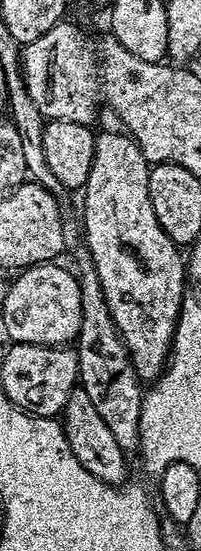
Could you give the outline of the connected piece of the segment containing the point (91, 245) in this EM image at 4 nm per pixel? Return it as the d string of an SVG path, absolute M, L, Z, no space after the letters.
M126 132L119 133L99 133L95 139L95 154L93 155L93 167L89 167L89 179L83 184L81 196L83 196L83 215L81 214L81 222L83 228L83 237L89 251L92 252L93 262L97 267L98 278L101 283L101 291L104 293L105 303L108 304L108 313L112 316L113 323L119 332L124 347L131 357L131 365L135 368L136 375L140 382L151 383L158 379L164 369L169 364L171 355L171 341L175 337L175 328L179 322L179 312L183 306L183 298L185 290L183 290L183 281L185 285L185 257L181 252L180 246L173 243L173 239L169 239L169 235L165 235L165 231L161 227L161 223L157 223L157 211L153 211L153 199L149 199L149 175L151 170L145 155L139 149L139 144L134 138L128 136Z

